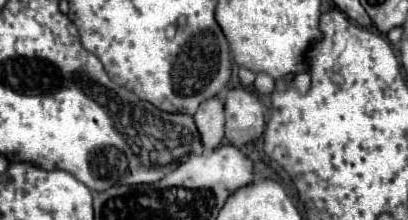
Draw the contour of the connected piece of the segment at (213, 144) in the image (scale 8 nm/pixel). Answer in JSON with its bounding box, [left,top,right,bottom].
[194,97,224,149]

